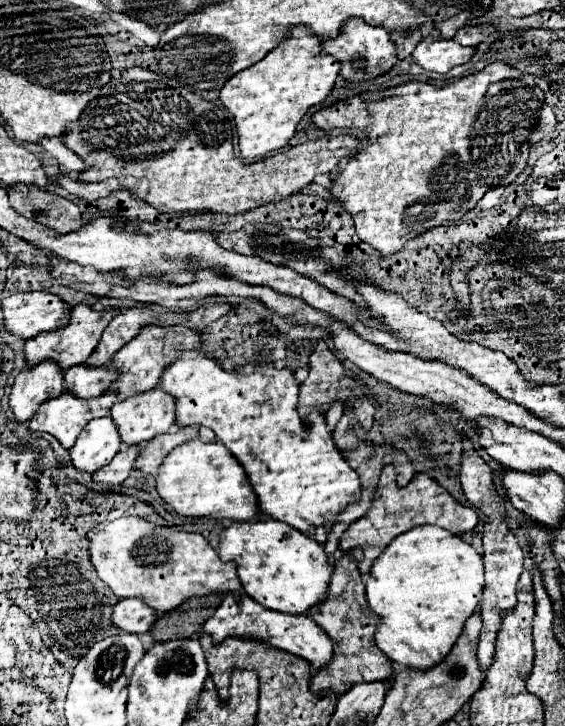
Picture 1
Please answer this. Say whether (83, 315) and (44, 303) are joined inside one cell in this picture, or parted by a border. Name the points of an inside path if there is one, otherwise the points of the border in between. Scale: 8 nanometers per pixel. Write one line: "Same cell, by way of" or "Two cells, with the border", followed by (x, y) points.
Two cells, with the border (26, 341), (40, 334), (55, 332), (60, 330), (60, 328), (68, 326), (70, 323), (71, 307)

